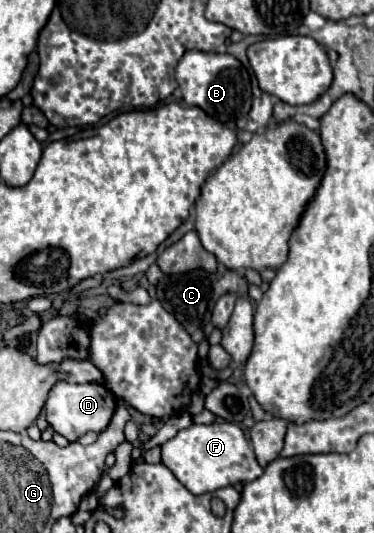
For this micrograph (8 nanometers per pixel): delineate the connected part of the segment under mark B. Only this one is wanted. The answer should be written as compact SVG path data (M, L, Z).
M186 51L176 67L176 81L182 91L186 105L200 107L206 115L220 121L222 125L234 125L238 117L244 117L252 105L250 75L246 67L228 53L206 53Z

